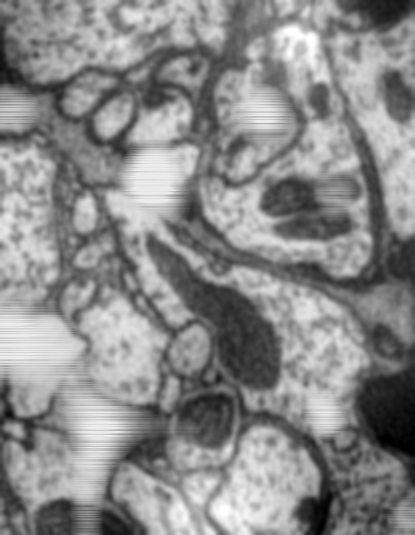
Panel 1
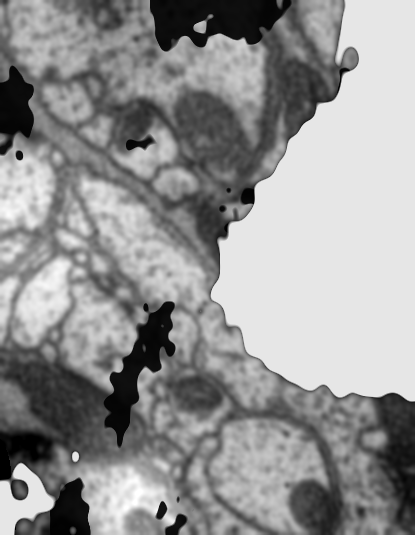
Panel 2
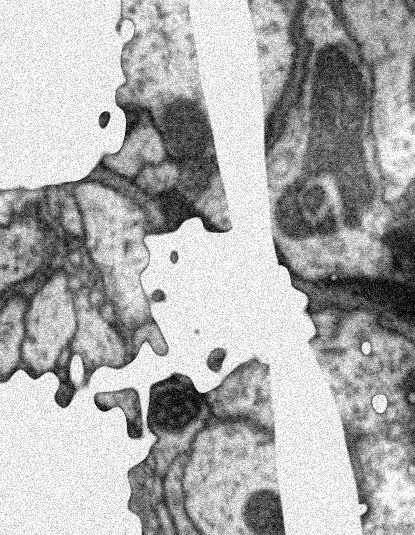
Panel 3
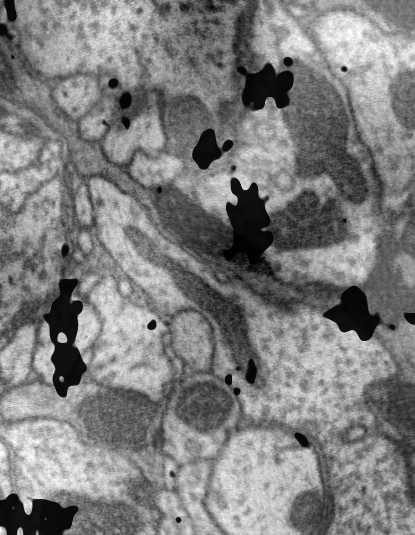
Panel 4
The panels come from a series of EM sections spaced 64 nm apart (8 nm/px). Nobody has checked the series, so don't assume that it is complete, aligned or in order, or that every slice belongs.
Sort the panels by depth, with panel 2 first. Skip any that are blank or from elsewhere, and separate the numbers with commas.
2, 3, 4, 1

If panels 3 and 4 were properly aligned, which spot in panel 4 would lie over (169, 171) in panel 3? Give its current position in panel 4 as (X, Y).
(165, 167)

